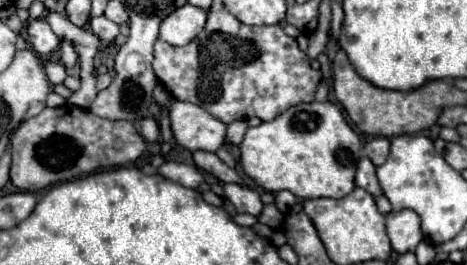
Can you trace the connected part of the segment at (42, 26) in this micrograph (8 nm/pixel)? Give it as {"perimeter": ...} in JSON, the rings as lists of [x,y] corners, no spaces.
{"perimeter":[[[28,19],[26,41],[38,55],[50,55],[60,45],[60,39],[52,33],[44,19]]]}

